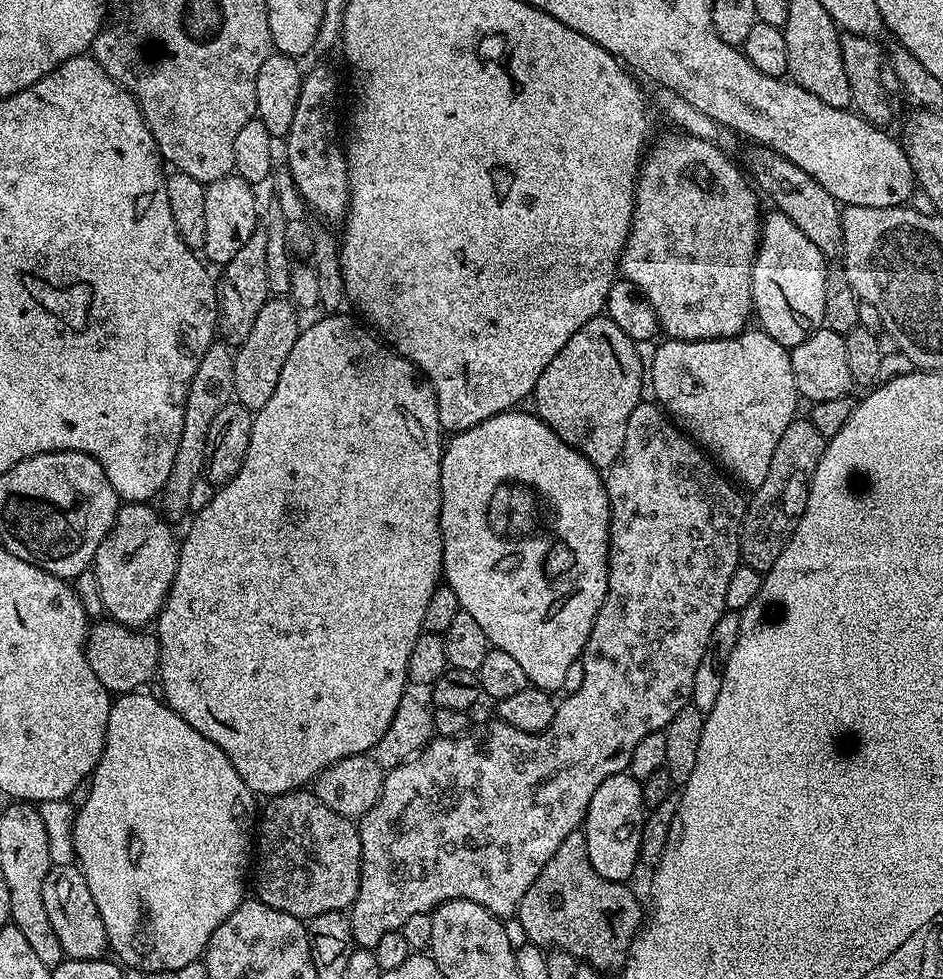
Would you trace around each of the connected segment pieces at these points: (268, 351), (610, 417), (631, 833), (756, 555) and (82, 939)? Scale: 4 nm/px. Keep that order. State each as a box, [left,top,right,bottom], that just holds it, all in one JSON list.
[[232,299,302,414],[534,314,646,470],[582,771,643,882],[740,419,826,574],[42,864,109,960]]

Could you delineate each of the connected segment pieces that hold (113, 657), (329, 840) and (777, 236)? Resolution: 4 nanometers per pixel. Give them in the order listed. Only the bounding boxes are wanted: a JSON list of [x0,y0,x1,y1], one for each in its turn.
[[85,620,160,694],[252,789,361,921],[752,211,830,349]]

